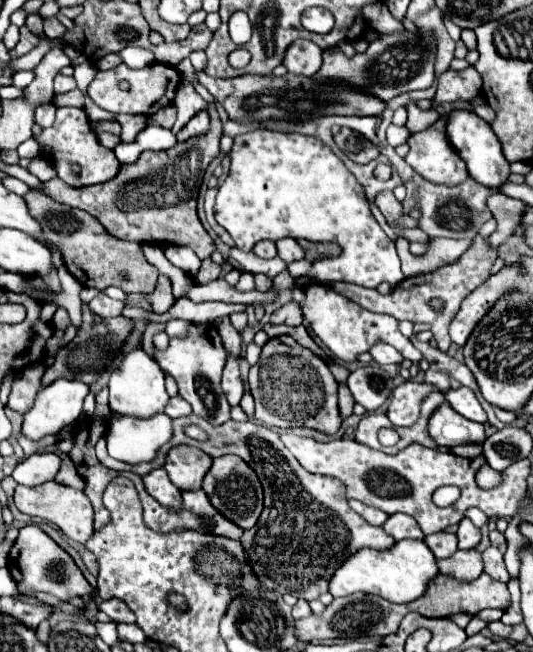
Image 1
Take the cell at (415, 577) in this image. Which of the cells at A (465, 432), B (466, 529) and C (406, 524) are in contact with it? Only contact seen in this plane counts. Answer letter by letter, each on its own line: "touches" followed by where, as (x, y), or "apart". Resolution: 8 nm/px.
A: apart
B: apart
C: touches (410, 538)

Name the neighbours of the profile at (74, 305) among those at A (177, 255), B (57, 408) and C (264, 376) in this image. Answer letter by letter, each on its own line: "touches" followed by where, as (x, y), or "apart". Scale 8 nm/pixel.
A: apart
B: apart
C: apart

